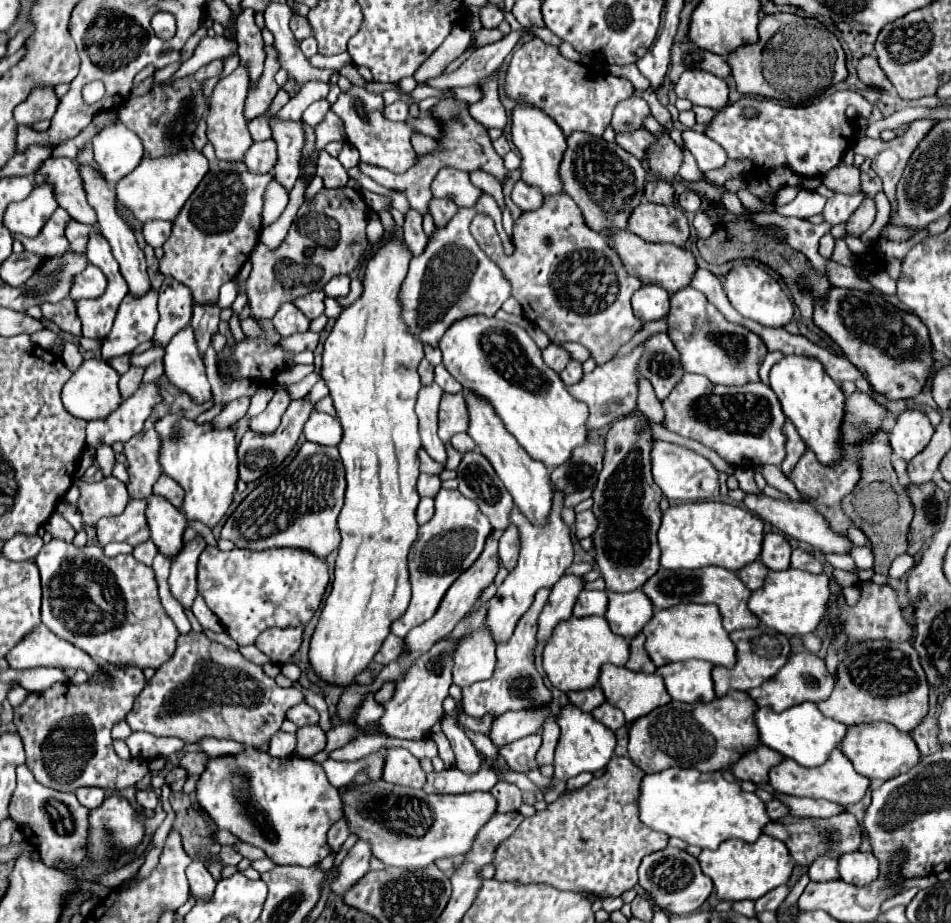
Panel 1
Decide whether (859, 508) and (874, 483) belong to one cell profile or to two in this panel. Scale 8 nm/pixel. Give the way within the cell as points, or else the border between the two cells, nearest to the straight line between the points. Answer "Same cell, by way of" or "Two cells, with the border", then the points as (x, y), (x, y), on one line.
Same cell, by way of (868, 496)

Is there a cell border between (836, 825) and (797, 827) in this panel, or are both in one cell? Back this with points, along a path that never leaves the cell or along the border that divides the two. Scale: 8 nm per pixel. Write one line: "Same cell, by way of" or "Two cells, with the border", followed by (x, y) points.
Same cell, by way of (817, 828)

